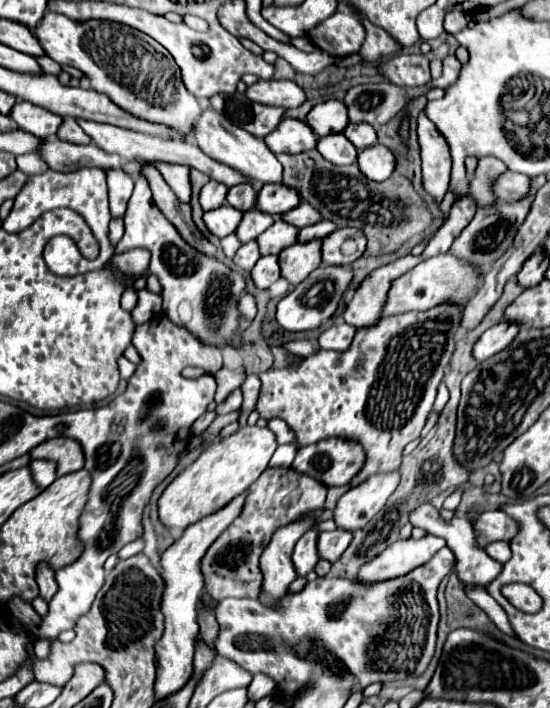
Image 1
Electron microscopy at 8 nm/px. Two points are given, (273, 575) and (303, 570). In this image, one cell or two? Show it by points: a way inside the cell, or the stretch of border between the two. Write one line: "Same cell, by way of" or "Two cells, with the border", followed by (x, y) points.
Two cells, with the border (299, 576), (293, 562), (293, 552), (298, 539), (308, 529), (315, 526)

